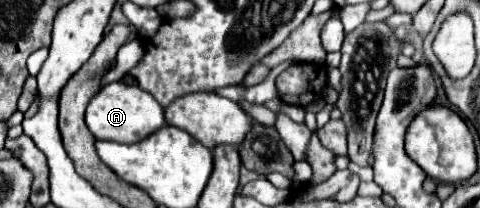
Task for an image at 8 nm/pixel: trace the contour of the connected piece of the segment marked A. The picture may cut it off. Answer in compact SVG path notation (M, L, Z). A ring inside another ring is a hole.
M111 82L103 86L97 96L91 98L85 114L87 126L97 140L115 140L121 144L133 144L141 138L147 138L153 130L165 126L163 108L149 96L149 92L141 90L139 86L129 86L125 82Z

